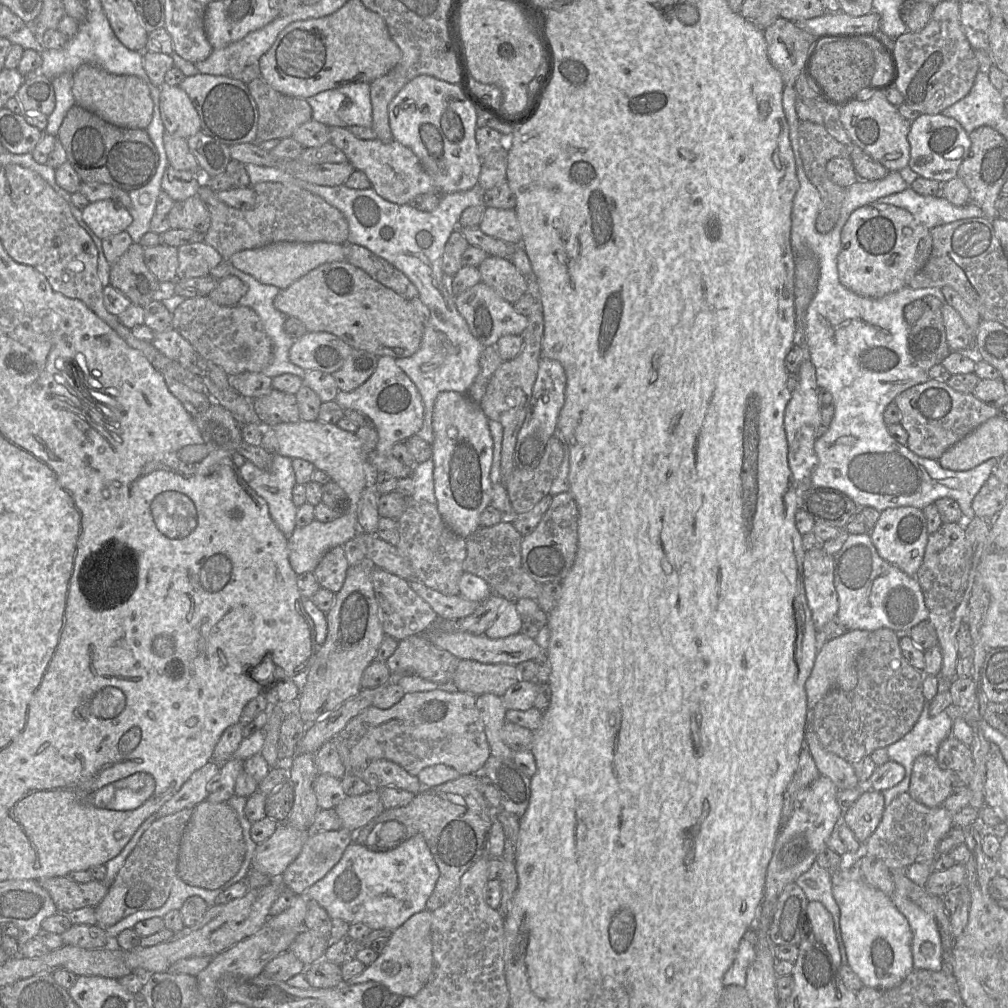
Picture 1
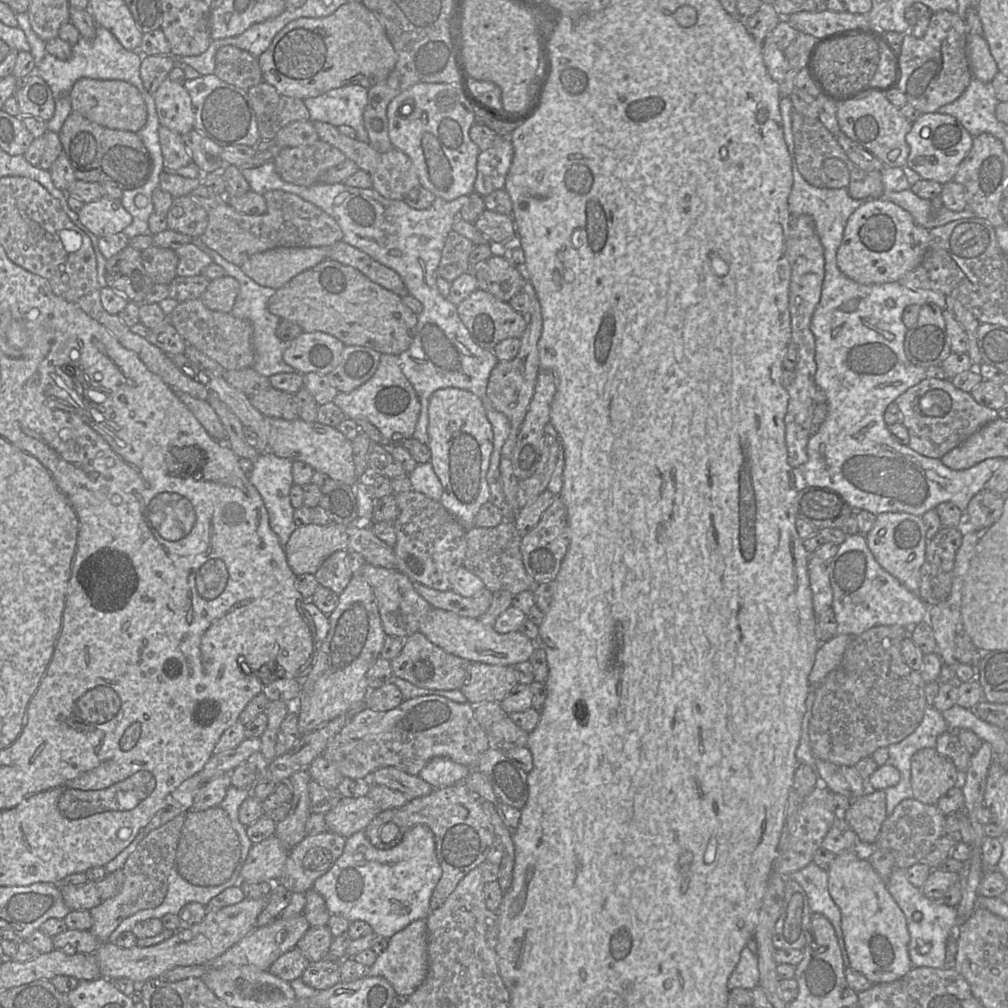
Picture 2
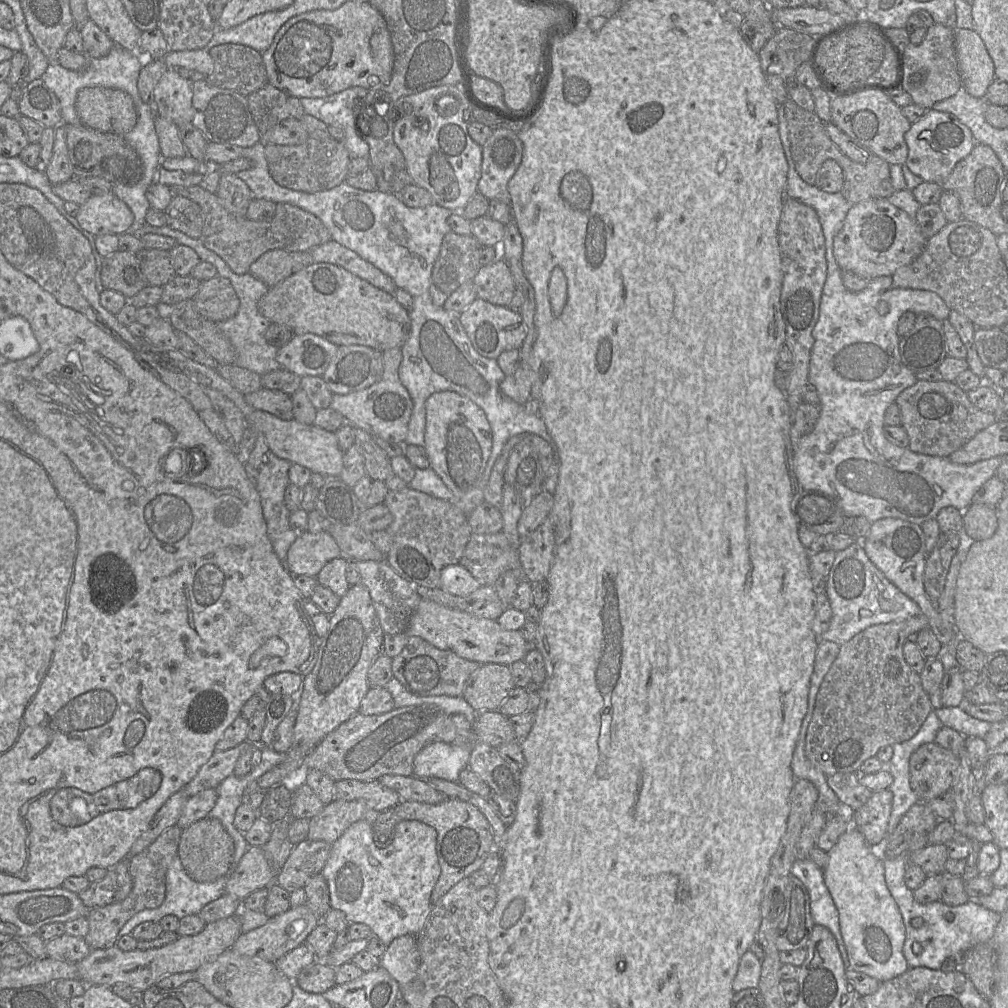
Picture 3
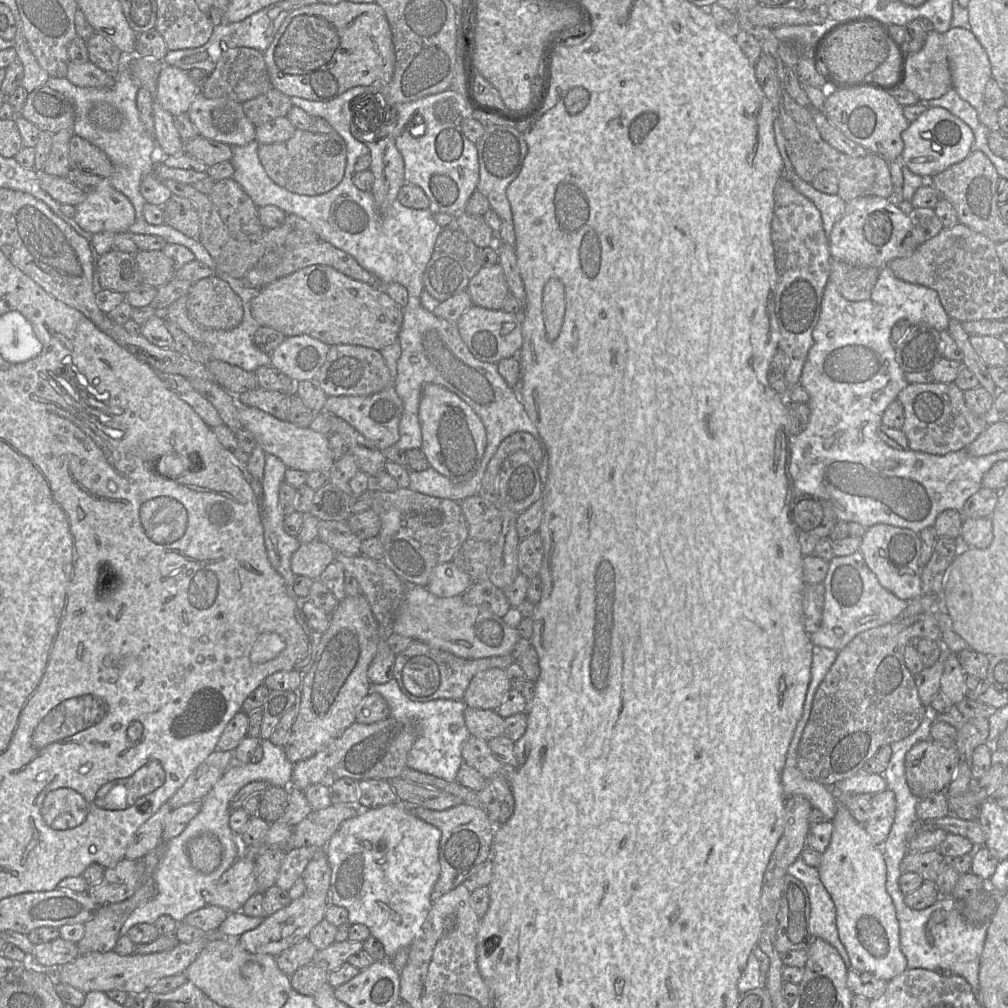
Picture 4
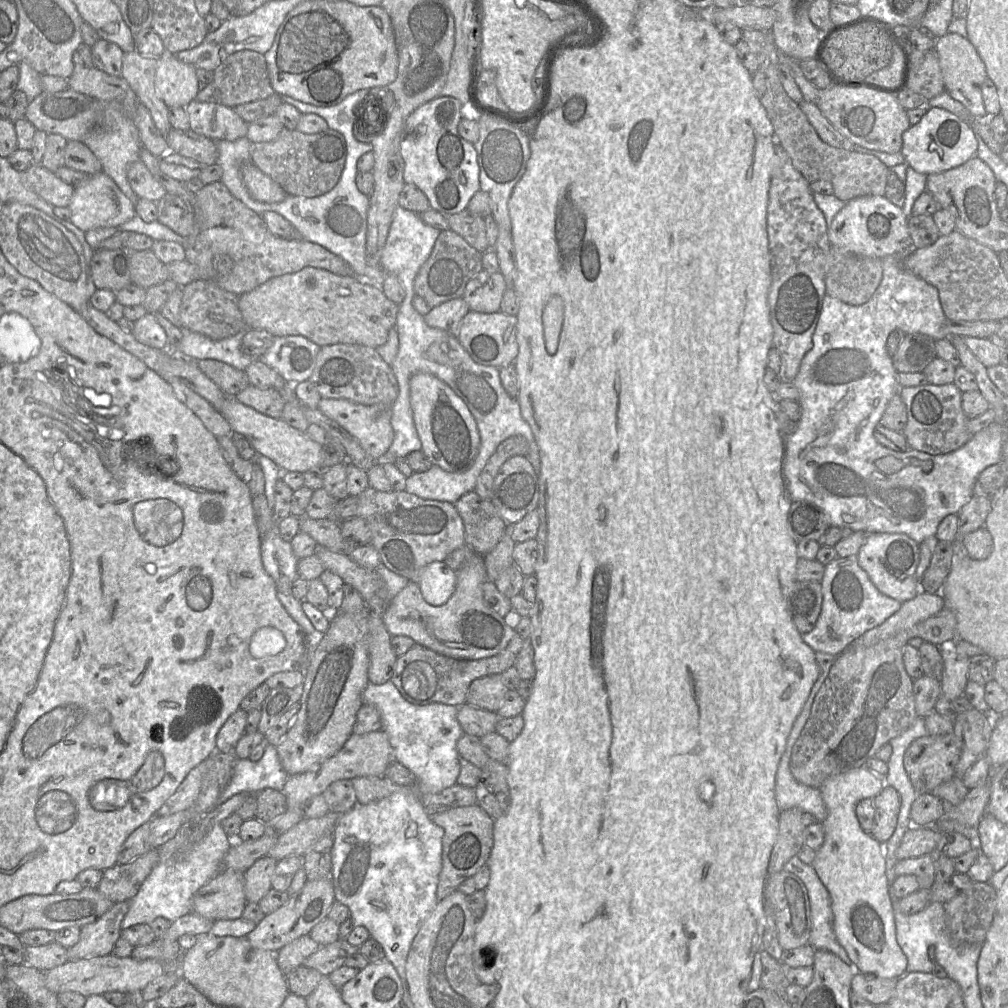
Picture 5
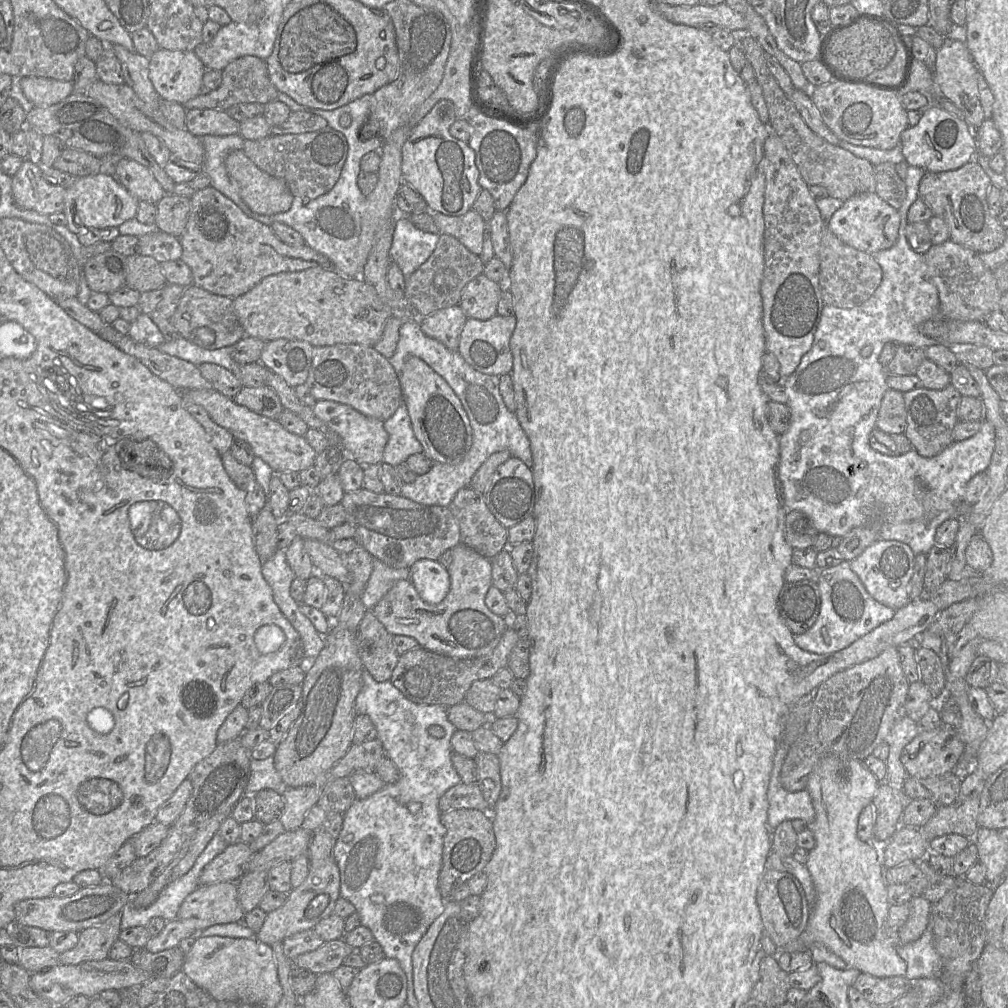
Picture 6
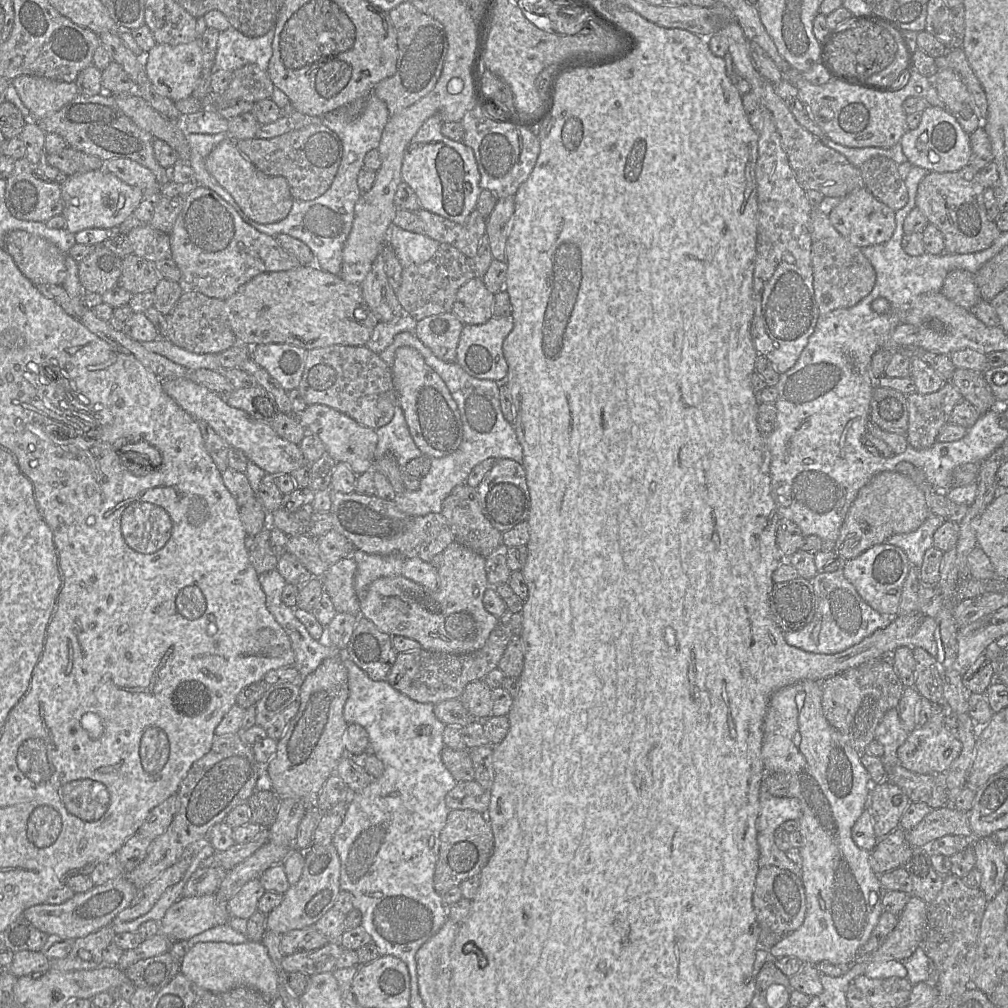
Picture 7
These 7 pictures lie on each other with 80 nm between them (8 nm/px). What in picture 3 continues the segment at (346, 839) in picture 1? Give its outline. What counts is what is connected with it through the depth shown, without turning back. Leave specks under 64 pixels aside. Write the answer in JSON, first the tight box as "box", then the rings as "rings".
{"box":[275,840,331,893],"rings":[[[303,840],[293,847],[275,883],[289,893],[303,889],[312,876],[322,872],[330,851],[331,844],[325,841]]]}

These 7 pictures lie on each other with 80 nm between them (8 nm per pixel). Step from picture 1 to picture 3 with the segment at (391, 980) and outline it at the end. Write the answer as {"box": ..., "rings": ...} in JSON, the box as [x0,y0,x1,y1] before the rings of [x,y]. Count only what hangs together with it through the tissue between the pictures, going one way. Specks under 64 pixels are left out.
{"box":[378,934,420,988],"rings":[[[413,934],[395,938],[378,960],[378,966],[385,969],[400,988],[416,977],[419,965],[420,953],[416,935]]]}

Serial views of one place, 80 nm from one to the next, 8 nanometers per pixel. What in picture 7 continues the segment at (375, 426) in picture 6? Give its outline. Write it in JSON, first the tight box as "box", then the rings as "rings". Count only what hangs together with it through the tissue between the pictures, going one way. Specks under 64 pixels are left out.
{"box":[298,404,378,475],"rings":[[[322,404],[307,406],[298,420],[306,433],[315,434],[319,437],[327,454],[337,463],[347,463],[357,475],[373,469],[378,443],[376,430],[365,427],[346,414]]]}

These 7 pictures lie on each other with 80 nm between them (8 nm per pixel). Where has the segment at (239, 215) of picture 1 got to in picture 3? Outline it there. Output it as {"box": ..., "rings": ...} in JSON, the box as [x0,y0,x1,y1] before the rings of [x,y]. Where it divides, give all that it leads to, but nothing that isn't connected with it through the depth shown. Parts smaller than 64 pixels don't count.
{"box":[170,184,331,274],"rings":[[[199,184],[189,187],[170,187],[174,195],[184,196],[196,202],[204,217],[199,240],[209,250],[220,256],[236,274],[249,272],[251,264],[269,250],[283,249],[290,252],[310,251],[331,240],[328,229],[314,214],[288,203],[277,203],[275,215],[268,221],[255,221],[230,213],[215,193]]]}

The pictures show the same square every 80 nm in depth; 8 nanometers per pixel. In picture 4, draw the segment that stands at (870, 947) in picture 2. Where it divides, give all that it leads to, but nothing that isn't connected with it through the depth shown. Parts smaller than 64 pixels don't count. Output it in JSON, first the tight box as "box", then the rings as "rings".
{"box":[818,803,907,981],"rings":[[[840,803],[832,823],[831,840],[822,854],[818,871],[836,908],[840,941],[853,970],[869,972],[879,979],[890,981],[907,969],[907,959],[900,947],[896,910],[886,889],[883,850],[874,844],[864,826]]]}

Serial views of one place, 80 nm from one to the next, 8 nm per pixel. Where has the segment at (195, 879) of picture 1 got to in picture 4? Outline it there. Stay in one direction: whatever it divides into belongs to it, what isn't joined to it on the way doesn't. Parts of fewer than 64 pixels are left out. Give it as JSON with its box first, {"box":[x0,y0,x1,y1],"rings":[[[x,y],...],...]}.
{"box":[186,833,223,875],"rings":[[[202,833],[189,840],[186,851],[191,867],[203,875],[213,872],[223,857],[220,841],[210,833]]]}

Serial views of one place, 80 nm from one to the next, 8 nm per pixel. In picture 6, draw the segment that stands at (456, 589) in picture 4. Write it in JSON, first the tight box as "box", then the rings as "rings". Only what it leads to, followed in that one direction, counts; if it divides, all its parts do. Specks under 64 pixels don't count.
{"box":[409,560,450,604],"rings":[[[417,560],[410,566],[409,573],[409,579],[425,602],[438,604],[448,594],[450,589],[449,573],[437,560]]]}

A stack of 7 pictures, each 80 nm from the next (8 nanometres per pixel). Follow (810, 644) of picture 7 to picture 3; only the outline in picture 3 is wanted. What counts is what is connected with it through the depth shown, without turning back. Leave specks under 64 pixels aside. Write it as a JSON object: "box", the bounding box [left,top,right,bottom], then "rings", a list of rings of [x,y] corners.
{"box":[819,540,921,646],"rings":[[[861,540],[836,552],[826,578],[826,594],[832,609],[832,619],[829,629],[819,640],[835,642],[839,646],[872,625],[902,621],[921,613],[919,605],[902,593],[869,560]]]}

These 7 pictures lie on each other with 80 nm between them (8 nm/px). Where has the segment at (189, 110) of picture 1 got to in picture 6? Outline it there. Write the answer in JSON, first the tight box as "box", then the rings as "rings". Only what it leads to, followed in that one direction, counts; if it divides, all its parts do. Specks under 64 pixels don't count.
{"box":[149,48,207,104],"rings":[[[159,48],[149,57],[149,79],[161,100],[184,104],[204,89],[202,78],[207,69],[193,50],[167,50]]]}

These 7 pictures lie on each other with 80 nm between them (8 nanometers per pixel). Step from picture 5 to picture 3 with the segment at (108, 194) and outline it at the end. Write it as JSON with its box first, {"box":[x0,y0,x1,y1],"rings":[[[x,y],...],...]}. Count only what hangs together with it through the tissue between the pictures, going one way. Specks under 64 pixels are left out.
{"box":[76,192,134,236],"rings":[[[113,192],[93,194],[80,206],[76,219],[81,227],[94,236],[121,235],[134,221],[131,209]]]}

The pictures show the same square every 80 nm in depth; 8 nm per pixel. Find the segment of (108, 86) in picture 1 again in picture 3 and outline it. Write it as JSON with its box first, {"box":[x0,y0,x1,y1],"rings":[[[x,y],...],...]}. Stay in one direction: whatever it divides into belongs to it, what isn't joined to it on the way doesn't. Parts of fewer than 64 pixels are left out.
{"box":[75,88,138,135],"rings":[[[82,88],[77,94],[75,109],[81,123],[96,131],[123,135],[138,120],[132,97],[115,88]]]}

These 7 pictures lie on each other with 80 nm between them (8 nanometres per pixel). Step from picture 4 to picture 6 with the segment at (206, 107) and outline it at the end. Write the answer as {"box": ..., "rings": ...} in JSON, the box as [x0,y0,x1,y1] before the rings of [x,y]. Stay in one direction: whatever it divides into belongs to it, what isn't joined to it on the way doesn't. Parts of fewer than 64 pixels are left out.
{"box":[185,109,240,137],"rings":[[[215,109],[186,110],[185,128],[198,137],[203,135],[226,136],[239,133],[240,122],[226,111]]]}

